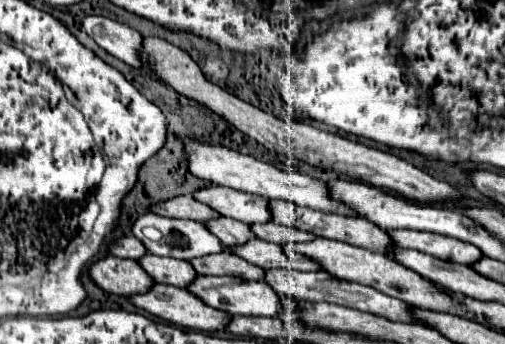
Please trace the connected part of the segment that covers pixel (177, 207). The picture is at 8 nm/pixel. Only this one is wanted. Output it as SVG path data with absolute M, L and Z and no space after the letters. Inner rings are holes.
M180 195L174 199L166 199L162 203L156 203L154 207L150 207L150 213L158 213L162 217L192 219L192 221L208 221L208 219L220 217L216 211L206 207L204 203L198 203L190 195Z

